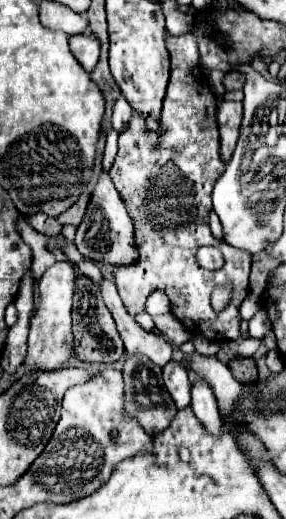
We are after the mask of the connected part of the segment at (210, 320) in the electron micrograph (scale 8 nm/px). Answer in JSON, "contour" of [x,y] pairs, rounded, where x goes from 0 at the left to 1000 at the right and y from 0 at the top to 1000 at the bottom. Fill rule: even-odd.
{"contour":[[[650,66],[650,69],[587,69],[580,73],[580,92],[601,112],[601,143],[594,143],[594,162],[580,173],[573,189],[573,208],[566,208],[566,227],[559,239],[580,247],[573,258],[517,258],[503,247],[503,231],[490,224],[462,224],[455,243],[441,254],[420,258],[413,277],[413,301],[399,308],[399,320],[385,324],[385,343],[420,370],[420,382],[441,393],[441,405],[455,420],[469,424],[476,439],[476,462],[483,462],[483,482],[490,482],[490,501],[483,509],[455,516],[399,516],[392,532],[413,551],[413,566],[441,590],[441,597],[476,609],[483,601],[503,597],[503,582],[524,563],[538,559],[573,559],[594,574],[601,586],[601,605],[650,628],[664,644],[699,644],[727,655],[825,655],[839,647],[839,586],[867,570],[867,528],[874,528],[874,509],[881,509],[881,489],[860,482],[804,478],[790,466],[769,466],[741,455],[734,435],[727,435],[727,408],[741,405],[741,362],[762,347],[762,339],[783,331],[783,312],[769,304],[769,266],[762,266],[762,239],[755,239],[755,200],[741,189],[741,173],[713,166],[713,146],[692,127],[692,81],[685,66]],[[699,474],[755,474],[783,489],[783,516],[734,524],[706,516],[685,501],[685,482]],[[811,543],[818,547],[818,574],[804,590],[755,605],[734,590],[734,566],[748,551],[783,551]]]}

